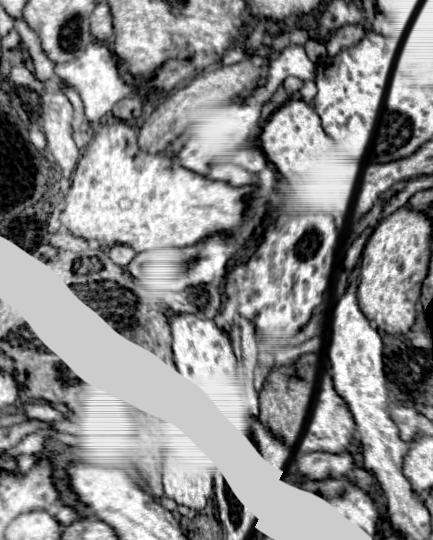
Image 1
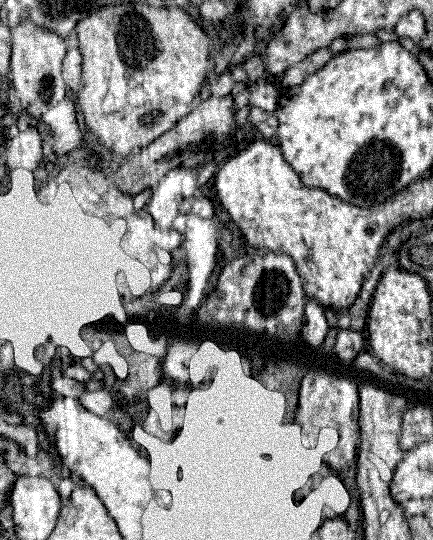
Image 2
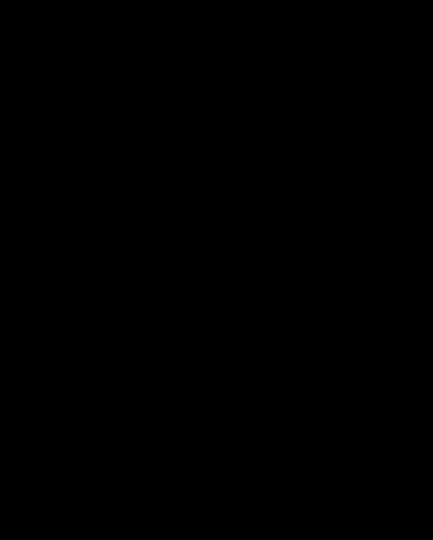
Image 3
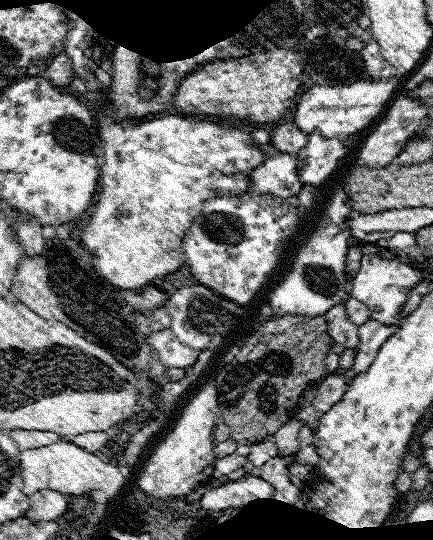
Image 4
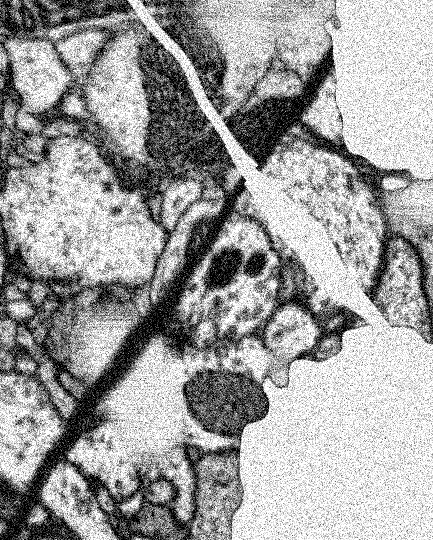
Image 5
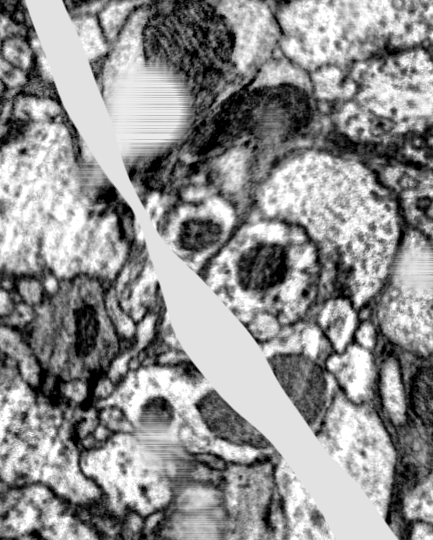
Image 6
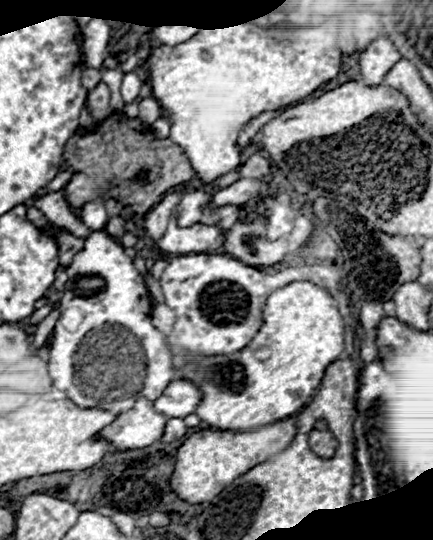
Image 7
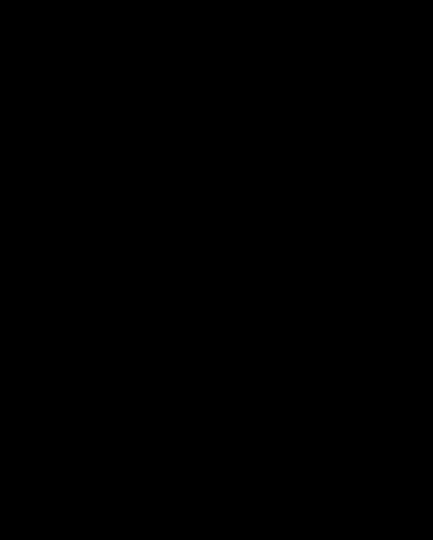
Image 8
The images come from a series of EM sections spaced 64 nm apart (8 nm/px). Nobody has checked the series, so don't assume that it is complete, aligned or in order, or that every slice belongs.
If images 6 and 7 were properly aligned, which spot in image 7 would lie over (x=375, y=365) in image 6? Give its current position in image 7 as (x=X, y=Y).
(x=156, y=442)

